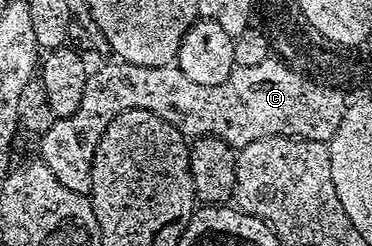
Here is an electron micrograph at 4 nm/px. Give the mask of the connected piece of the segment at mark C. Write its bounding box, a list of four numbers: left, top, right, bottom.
[39,58,343,196]

